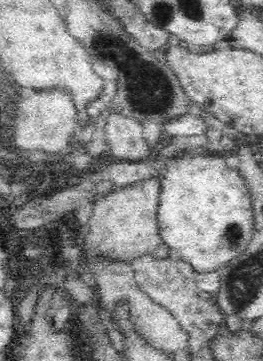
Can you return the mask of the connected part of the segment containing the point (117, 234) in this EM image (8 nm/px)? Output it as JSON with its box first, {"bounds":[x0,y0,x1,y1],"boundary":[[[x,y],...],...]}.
{"bounds":[75,179,170,275],"boundary":[[[147,179],[125,188],[115,187],[113,192],[110,192],[108,195],[105,195],[103,198],[95,201],[92,214],[88,220],[89,229],[87,234],[84,236],[84,246],[79,254],[78,261],[75,262],[75,264],[78,264],[78,266],[84,264],[84,263],[80,263],[80,255],[83,254],[83,260],[85,260],[85,264],[87,264],[91,268],[92,270],[91,273],[94,275],[95,274],[94,266],[99,264],[103,265],[107,263],[117,262],[117,263],[125,263],[131,265],[135,259],[141,257],[153,257],[153,259],[155,259],[156,261],[167,259],[169,256],[170,248],[167,246],[167,244],[165,244],[161,240],[161,237],[159,237],[159,233],[158,233],[158,226],[157,226],[158,202],[159,202],[159,179]]]}

